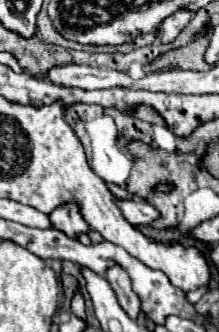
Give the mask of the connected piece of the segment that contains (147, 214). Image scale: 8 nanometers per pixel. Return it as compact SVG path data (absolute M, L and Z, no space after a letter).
M116 198L116 206L120 206L120 212L130 224L150 224L160 216L156 208L138 198L128 198L128 202L120 202L120 198Z

